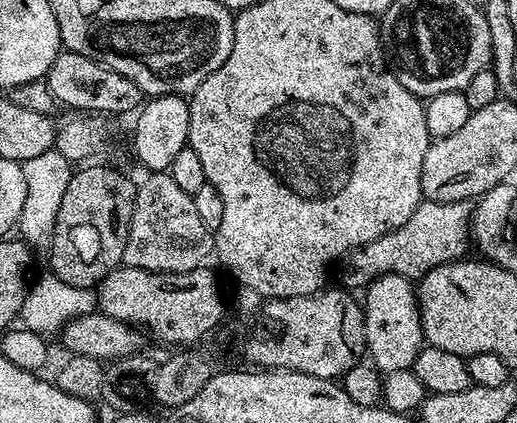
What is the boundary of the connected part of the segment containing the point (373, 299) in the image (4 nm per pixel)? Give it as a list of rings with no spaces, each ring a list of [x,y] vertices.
[[[388,273],[377,277],[364,290],[365,348],[370,362],[382,374],[412,369],[417,352],[423,347],[421,315],[417,312],[417,299],[410,278]]]

